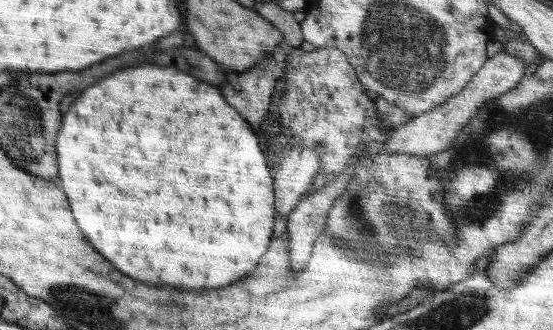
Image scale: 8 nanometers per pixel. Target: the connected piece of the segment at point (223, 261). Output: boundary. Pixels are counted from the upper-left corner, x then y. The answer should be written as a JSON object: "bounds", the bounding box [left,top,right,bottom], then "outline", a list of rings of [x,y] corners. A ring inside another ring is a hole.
{"bounds":[57,64,276,290],"outline":[[[145,64],[115,72],[105,80],[89,86],[63,116],[63,124],[57,136],[57,160],[59,160],[61,188],[67,194],[67,200],[71,204],[79,228],[83,230],[83,234],[99,254],[103,254],[109,262],[113,262],[117,270],[121,270],[123,274],[135,280],[141,280],[145,284],[159,284],[159,286],[169,284],[193,290],[223,288],[243,278],[247,272],[251,272],[261,260],[261,256],[267,252],[273,230],[273,216],[276,214],[273,210],[274,178],[269,174],[257,136],[253,134],[251,126],[239,116],[239,112],[223,100],[223,94],[217,88],[199,82],[185,72],[179,72],[177,68],[161,68]]]}

